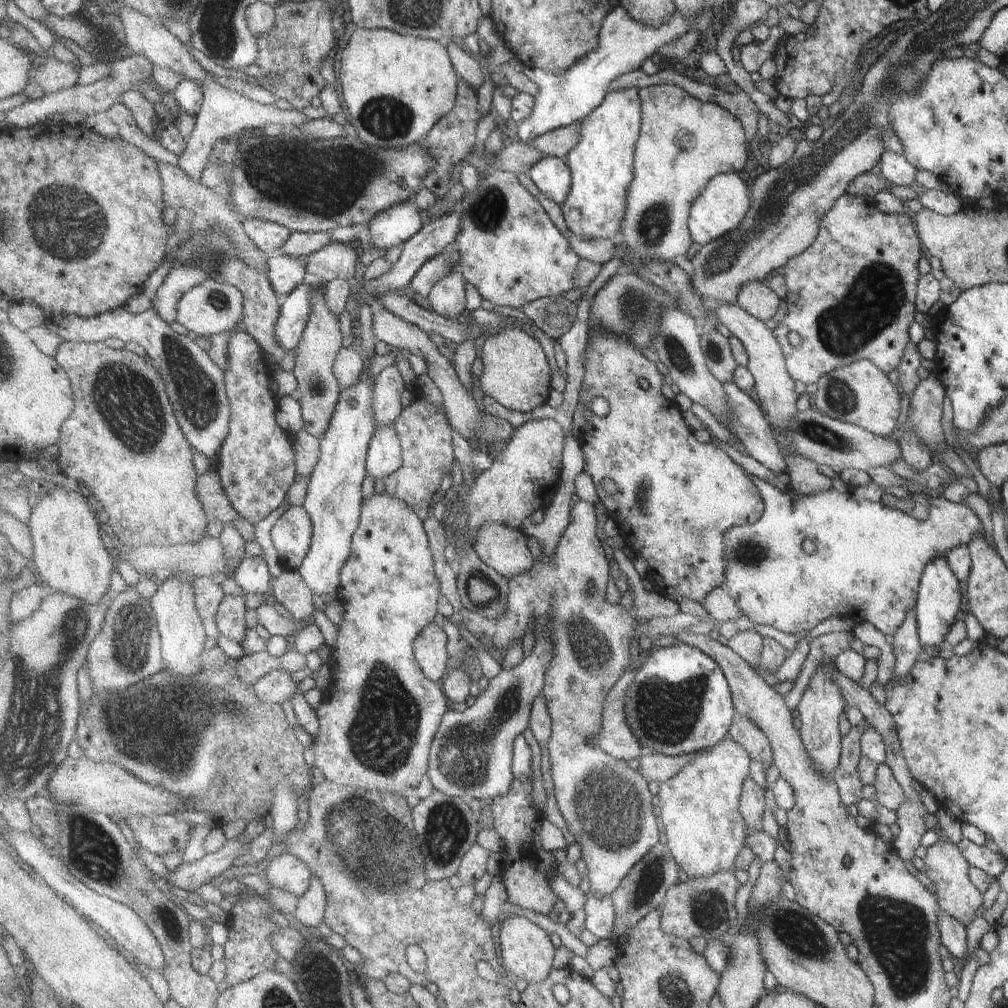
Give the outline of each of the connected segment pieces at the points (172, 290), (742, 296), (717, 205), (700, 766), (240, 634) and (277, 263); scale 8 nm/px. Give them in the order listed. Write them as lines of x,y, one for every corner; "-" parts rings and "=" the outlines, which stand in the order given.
177,264
167,278
155,299
152,300
157,315
169,324
177,321
177,308
181,298
195,286
209,280
209,272
203,272
191,264
=
750,281
737,292
735,303
744,312
760,322
767,322
775,314
780,299
770,290
765,281
=
726,173
709,178
704,191
689,208
689,233
693,242
705,245
740,227
741,220
745,219
751,207
750,195
749,180
744,180
741,174
=
725,737
712,748
695,752
693,760
679,770
672,780
661,783
656,797
656,810
661,821
661,827
667,837
666,846
671,850
679,867
688,878
697,876
712,876
715,872
734,870
733,860
743,846
743,822
737,810
744,781
748,779
748,765
751,758
745,753
743,746
=
227,595
220,605
216,622
221,635
237,642
242,648
245,642
245,598
244,596
=
281,254
269,259
269,273
267,274
273,289
280,297
285,297
293,290
301,287
308,280
307,260
299,256

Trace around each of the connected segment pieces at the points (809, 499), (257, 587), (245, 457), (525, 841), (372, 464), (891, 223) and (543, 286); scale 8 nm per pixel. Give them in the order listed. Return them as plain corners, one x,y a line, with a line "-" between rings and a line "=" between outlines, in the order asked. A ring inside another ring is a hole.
751,474
748,476
751,477
751,482
763,502
763,513
753,524
745,524
745,526
739,527
733,526
729,528
728,533
724,536
725,571
724,584
721,588
731,600
735,602
737,610
739,610
742,615
747,616
752,622
755,622
756,625
769,625
773,627
773,629
785,634
794,634
795,632
799,632
799,630
812,632
817,625
823,624
823,621
827,620
831,615
836,615
838,617
847,616
847,618
853,620
855,624
866,621
872,624
882,635
887,634
892,636
895,634
895,630
899,628
899,624
903,622
903,614
905,614
907,610
914,608
919,578
921,577
923,568
925,568
925,564
928,564
929,560
937,558
937,556
944,556
953,546
959,546
959,544
965,544
965,546
967,546
967,544
971,542
971,538
981,529
980,521
968,507
963,503
950,503
943,497
929,497
927,517
923,521
907,516
907,514
901,512
899,508
884,506
882,502
884,497
905,500
905,498
911,498
911,496
913,496
913,494
910,494
902,486
889,486
885,488
877,486
877,484
869,481
863,486
848,486
845,492
837,492
837,490
829,488
829,490
825,490
825,492
815,492
815,494
811,494
811,496
797,496
797,492
793,492
793,488
791,488
790,485
788,485
785,490
781,491
-
806,539
813,542
813,553
807,554
802,550
802,543
=
263,554
247,556
233,578
243,586
246,594
263,594
270,597
273,578
269,574
269,566
=
245,328
234,329
226,345
225,382
232,409
229,436
222,445
217,472
233,508
253,525
281,508
287,490
295,484
297,473
294,437
275,420
277,402
273,396
267,362
257,340
=
513,780
513,787
507,796
497,796
486,804
492,816
492,828
505,840
505,848
501,854
501,874
509,894
509,901
547,917
554,917
553,906
559,899
553,891
551,879
559,870
561,859
553,852
543,848
541,830
543,830
542,814
531,806
533,786
529,780
=
395,424
376,428
368,453
368,475
373,480
384,480
403,466
402,446
=
841,194
821,216
817,235
809,248
781,266
787,290
783,301
787,309
781,322
777,322
771,331
771,336
779,344
789,378
804,385
815,384
825,372
862,359
869,360
885,375
894,371
908,342
909,324
914,321
916,310
913,302
920,276
917,260
922,254
924,251
909,216
887,216
881,214
868,198
-
789,332
797,333
801,342
789,344
=
488,171
481,178
481,184
477,186
477,190
473,194
465,194
460,203
460,213
463,214
463,220
461,220
461,233
457,236
455,240
455,247
459,254
461,254
461,273
464,274
464,278
470,284
476,287
479,295
484,299
489,301
494,306
506,306
513,307
517,309
523,308
525,304
532,304
537,300
560,296
565,294
567,290
575,289
575,274
577,274
577,266
579,266
580,257
573,251
572,246
569,241
563,238
563,234
559,228
555,227
553,220
549,217
549,214
545,212
545,208
539,204
537,197
532,196
525,190
525,186
519,182
518,177
515,174
503,171

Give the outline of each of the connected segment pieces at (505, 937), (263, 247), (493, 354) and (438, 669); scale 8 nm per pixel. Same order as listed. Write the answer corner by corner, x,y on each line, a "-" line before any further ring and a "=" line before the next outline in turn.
523,916
503,919
500,927
501,960
507,971
528,984
545,982
552,974
558,948
553,946
551,936
541,926
=
246,218
242,220
242,224
245,232
247,232
247,236
263,252
272,252
281,249
292,235
285,226
267,220
=
526,327
502,330
497,337
488,337
482,346
483,374
478,382
485,395
492,397
506,409
532,413
549,402
551,394
551,366
543,346
=
435,622
417,636
414,653
425,676
441,683
448,674
453,659
447,653
447,634

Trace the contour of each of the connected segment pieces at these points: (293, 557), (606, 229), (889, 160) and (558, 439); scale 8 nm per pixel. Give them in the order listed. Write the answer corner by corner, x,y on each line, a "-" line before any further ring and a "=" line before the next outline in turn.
304,506
289,507
271,531
283,570
301,569
313,543
314,526
=
629,88
608,94
600,108
579,122
581,140
565,159
572,173
572,192
561,206
568,228
579,238
619,239
629,188
636,176
636,145
643,116
640,89
=
883,150
877,161
879,161
879,174
885,181
917,191
917,182
914,178
916,169
901,155
=
531,420
521,425
507,444
501,458
493,459
493,466
485,470
469,490
467,500
457,500
457,509
463,508
469,514
467,532
469,544
475,548
479,530
488,531
494,524
511,530
522,529
525,520
532,518
539,510
546,510
555,499
562,484
563,470
563,428
555,420

